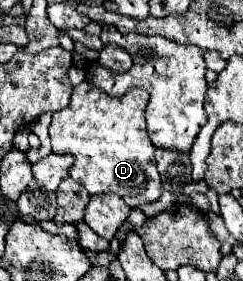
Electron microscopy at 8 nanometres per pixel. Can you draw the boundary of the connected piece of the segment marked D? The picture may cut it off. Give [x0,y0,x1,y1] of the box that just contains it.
[50,82,162,208]

